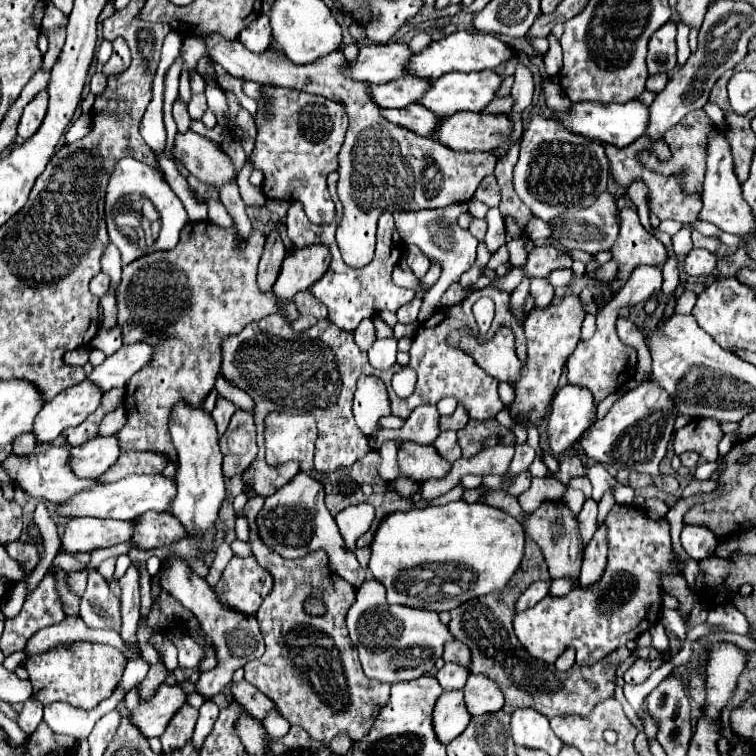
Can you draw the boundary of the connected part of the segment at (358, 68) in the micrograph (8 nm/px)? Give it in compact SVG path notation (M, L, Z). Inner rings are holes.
M390 42L388 46L362 46L358 50L358 60L354 60L354 62L346 60L342 74L356 82L374 82L374 84L388 82L392 78L404 76L404 74L400 74L400 66L404 66L404 58L408 58L408 54L412 54L412 52L402 42Z

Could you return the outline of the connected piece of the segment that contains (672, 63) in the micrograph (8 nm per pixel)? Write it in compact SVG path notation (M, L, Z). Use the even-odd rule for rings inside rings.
M666 22L648 40L648 74L668 74L676 68L676 24Z

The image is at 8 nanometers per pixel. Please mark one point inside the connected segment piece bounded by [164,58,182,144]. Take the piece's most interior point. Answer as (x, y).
(171, 82)

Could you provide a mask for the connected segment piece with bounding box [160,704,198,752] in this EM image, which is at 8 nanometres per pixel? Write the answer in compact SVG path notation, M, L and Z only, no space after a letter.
M188 704L182 706L182 708L172 716L166 732L160 736L160 742L162 742L164 752L168 752L168 750L178 750L180 746L184 746L184 744L192 738L196 718L198 718L198 710L192 708L192 706L188 706Z

